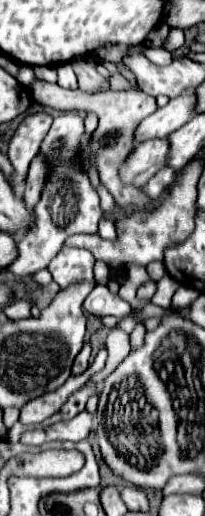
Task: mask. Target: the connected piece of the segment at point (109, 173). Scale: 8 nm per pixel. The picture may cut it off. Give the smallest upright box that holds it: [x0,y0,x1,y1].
[29,81,157,209]

